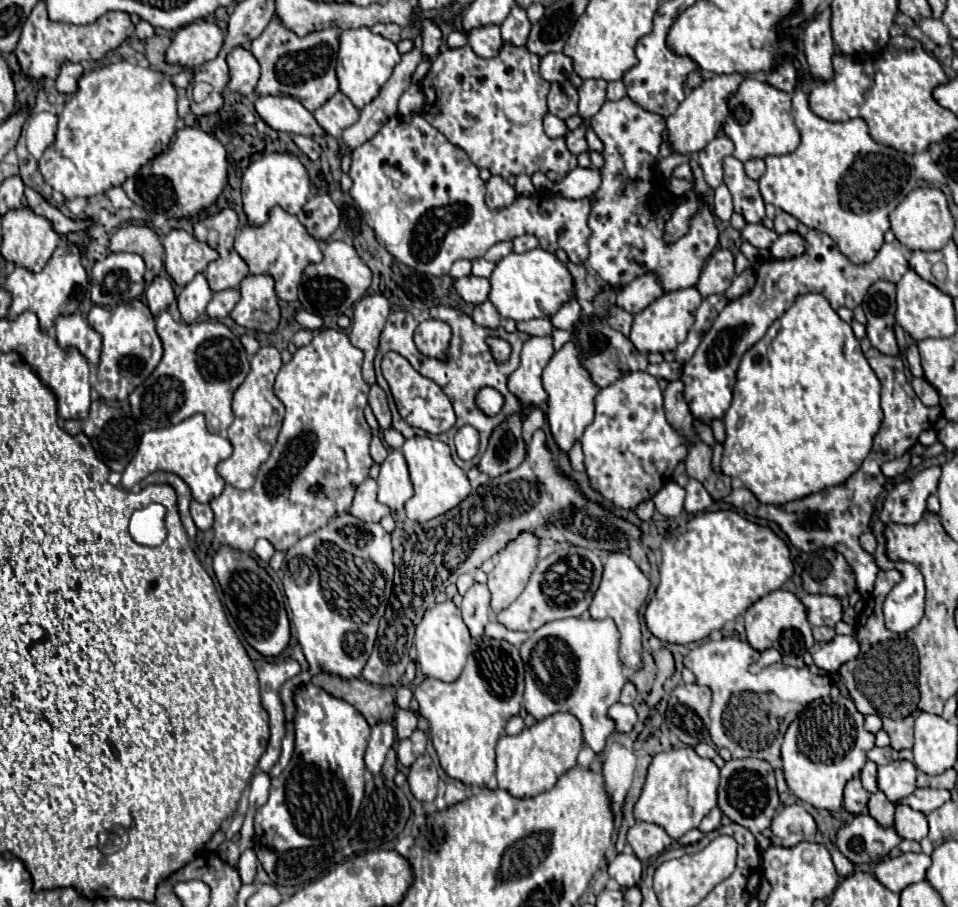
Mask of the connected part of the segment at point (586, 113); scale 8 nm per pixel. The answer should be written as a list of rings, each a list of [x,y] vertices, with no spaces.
[[[584,80],[584,84],[578,88],[578,114],[584,120],[590,120],[606,102],[606,84],[606,80]]]

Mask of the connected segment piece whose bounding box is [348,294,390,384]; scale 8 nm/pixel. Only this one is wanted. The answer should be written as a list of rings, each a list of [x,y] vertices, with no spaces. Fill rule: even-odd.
[[[382,294],[364,296],[356,308],[350,328],[350,342],[364,352],[364,364],[362,364],[362,376],[368,384],[376,384],[374,376],[374,356],[378,350],[380,332],[386,324],[386,318],[390,314],[390,304]]]

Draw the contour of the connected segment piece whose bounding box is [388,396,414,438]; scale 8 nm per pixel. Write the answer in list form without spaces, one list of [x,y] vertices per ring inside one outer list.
[[[390,396],[390,410],[392,410],[392,428],[396,428],[398,432],[402,432],[404,434],[404,438],[412,438],[414,436],[414,428],[398,414],[398,410],[396,410],[396,404],[394,404],[394,400],[392,400],[392,396]]]

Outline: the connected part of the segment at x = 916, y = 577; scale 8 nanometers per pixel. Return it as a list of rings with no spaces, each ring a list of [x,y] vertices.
[[[878,544],[874,552],[876,566],[880,570],[898,570],[902,574],[902,580],[890,590],[890,594],[884,600],[884,618],[886,626],[892,632],[908,632],[912,630],[924,616],[924,576],[920,568],[914,564],[898,564],[890,562],[884,556],[882,544]]]

